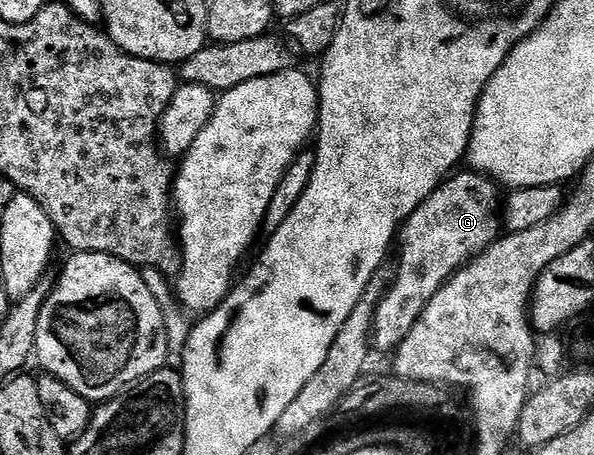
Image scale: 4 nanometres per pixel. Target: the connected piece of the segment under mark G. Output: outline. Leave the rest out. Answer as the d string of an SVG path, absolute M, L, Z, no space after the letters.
M473 171L455 172L442 182L442 186L416 211L408 220L404 222L396 238L396 253L398 249L398 274L394 277L394 282L383 292L382 300L378 303L378 310L374 316L374 331L372 334L372 345L375 350L390 349L397 350L399 343L404 340L412 331L416 319L432 303L436 291L440 291L442 285L446 285L459 273L465 265L474 257L479 257L483 251L498 240L504 229L502 219L502 207L504 204L503 194L499 186L488 177Z

